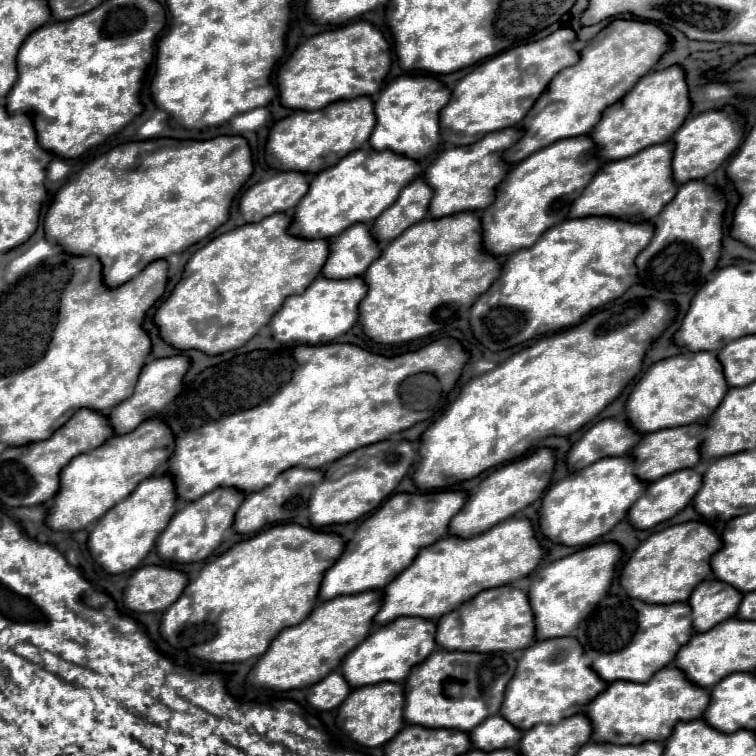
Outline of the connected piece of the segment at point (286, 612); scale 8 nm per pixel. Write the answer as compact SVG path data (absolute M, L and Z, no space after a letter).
M276 524L260 530L254 536L234 544L202 568L200 576L192 580L182 596L164 612L160 634L174 648L184 648L190 654L210 662L240 662L262 656L264 648L268 648L268 640L272 640L280 628L300 624L300 620L312 612L320 594L324 572L340 558L344 544L346 542L336 532L320 532L300 524Z

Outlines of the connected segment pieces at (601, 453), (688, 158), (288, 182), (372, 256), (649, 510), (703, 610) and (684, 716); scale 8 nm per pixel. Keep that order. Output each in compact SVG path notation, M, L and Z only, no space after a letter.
M600 420L570 448L568 464L572 468L584 468L606 456L624 456L640 436L642 434L632 432L624 420Z
M722 108L692 116L674 134L674 142L676 142L676 152L674 152L674 160L672 160L674 180L678 184L684 184L688 180L706 178L708 174L718 170L730 158L730 154L740 146L742 138L744 138L744 132L740 128L740 122L730 118Z
M276 172L244 192L240 212L246 222L260 222L276 212L290 214L292 208L296 208L296 200L304 196L308 184L310 178L300 176L300 172Z
M354 224L330 242L330 256L322 268L326 278L362 276L364 268L380 256L380 244L372 244L368 224Z
M688 468L648 484L644 496L640 496L628 512L630 524L638 530L646 530L670 520L692 502L692 496L700 490L700 480L702 474Z
M710 578L696 586L688 604L692 606L692 624L696 632L706 632L716 624L736 616L736 608L740 608L742 592L736 592L730 584L720 584L720 580Z
M674 664L662 668L644 684L616 680L588 704L588 718L594 726L592 738L610 744L642 744L648 740L664 742L668 740L668 732L672 732L672 724L700 718L704 704L708 704L708 690L698 684L688 684L684 672Z

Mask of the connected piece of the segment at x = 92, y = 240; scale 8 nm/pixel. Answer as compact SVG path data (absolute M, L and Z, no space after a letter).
M216 136L212 140L176 140L176 138L160 138L160 140L148 140L148 142L126 142L120 144L116 148L112 148L110 152L102 154L100 158L92 160L88 166L84 166L76 178L70 178L54 196L50 210L46 214L44 220L44 230L46 230L46 238L58 242L68 254L94 254L100 258L100 262L104 264L104 282L106 286L120 286L128 280L132 280L146 264L150 264L152 260L158 258L168 258L174 252L182 252L188 246L196 244L198 240L206 238L208 234L212 234L220 224L224 224L230 218L230 206L236 198L236 194L240 192L240 188L244 186L244 182L252 176L254 172L254 164L252 164L252 152L250 146L246 142L244 136Z

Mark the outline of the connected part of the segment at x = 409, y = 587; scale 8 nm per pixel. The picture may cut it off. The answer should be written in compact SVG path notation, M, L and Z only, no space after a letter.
M512 516L480 536L468 540L456 540L456 536L444 536L432 546L420 550L416 560L384 588L384 604L376 614L376 624L386 624L402 616L422 616L426 620L440 620L444 612L460 608L464 600L472 600L476 592L510 584L524 576L530 576L546 558L534 526L524 516Z

